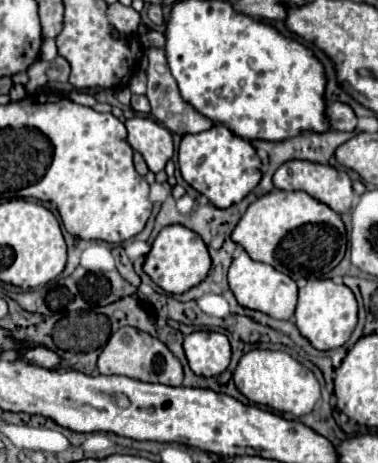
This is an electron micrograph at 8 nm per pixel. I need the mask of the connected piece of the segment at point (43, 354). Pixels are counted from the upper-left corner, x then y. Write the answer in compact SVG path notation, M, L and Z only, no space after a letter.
M24 344L24 346L26 346L26 352L24 352L22 358L24 358L26 362L40 364L42 368L58 368L58 366L60 366L60 358L58 358L58 354L50 352L48 348L44 348L44 346L30 348L28 344Z

